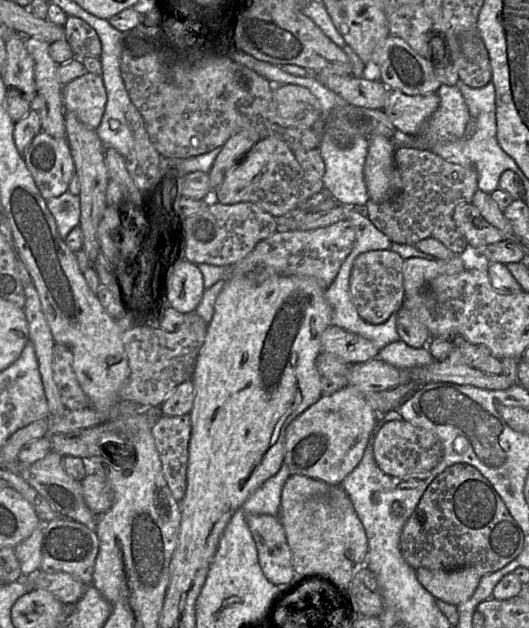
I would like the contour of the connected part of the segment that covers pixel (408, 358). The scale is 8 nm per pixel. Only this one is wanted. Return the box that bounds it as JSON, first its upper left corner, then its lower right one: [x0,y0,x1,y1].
[377,339,434,369]

